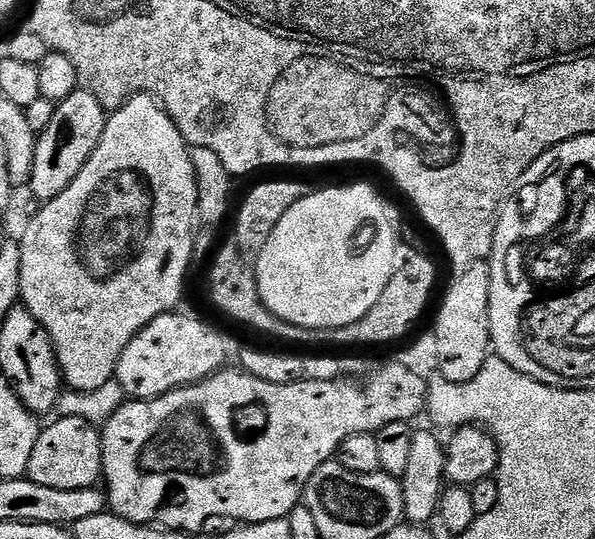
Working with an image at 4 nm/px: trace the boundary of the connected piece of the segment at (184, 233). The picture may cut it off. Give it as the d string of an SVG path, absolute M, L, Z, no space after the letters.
M136 94L129 101L124 102L118 110L112 111L108 115L105 127L103 128L103 136L99 140L95 152L91 152L91 160L87 160L87 164L83 164L83 172L79 172L79 176L75 176L75 180L71 180L71 184L67 184L67 188L63 192L59 192L59 196L55 196L55 200L46 202L40 207L41 211L30 220L29 227L25 230L25 235L19 238L21 248L21 267L19 268L19 280L21 281L20 301L23 303L24 309L29 310L31 316L35 316L35 320L39 320L39 324L43 324L43 328L47 328L47 332L51 336L53 347L57 353L57 362L61 366L61 376L64 385L70 391L89 393L93 389L102 388L103 384L107 384L108 381L113 380L117 372L119 356L123 356L123 348L127 348L127 344L131 344L131 340L135 340L137 333L143 328L147 328L147 324L151 324L151 320L176 311L180 307L177 305L180 304L181 297L185 294L185 277L189 274L189 261L193 258L193 226L195 230L195 215L197 212L197 181L195 180L195 168L191 164L191 156L189 155L190 149L189 143L181 135L179 128L175 128L171 116L165 111L165 107L149 94Z

